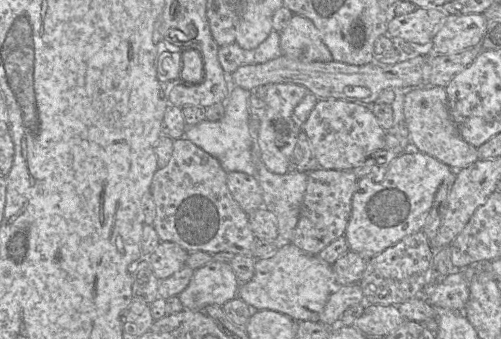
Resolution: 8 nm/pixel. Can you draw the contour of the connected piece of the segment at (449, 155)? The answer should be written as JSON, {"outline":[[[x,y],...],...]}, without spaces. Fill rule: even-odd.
{"outline":[[[425,86],[406,90],[403,113],[411,149],[434,157],[453,170],[463,169],[479,159],[477,148],[461,137],[450,117],[445,87]]]}

